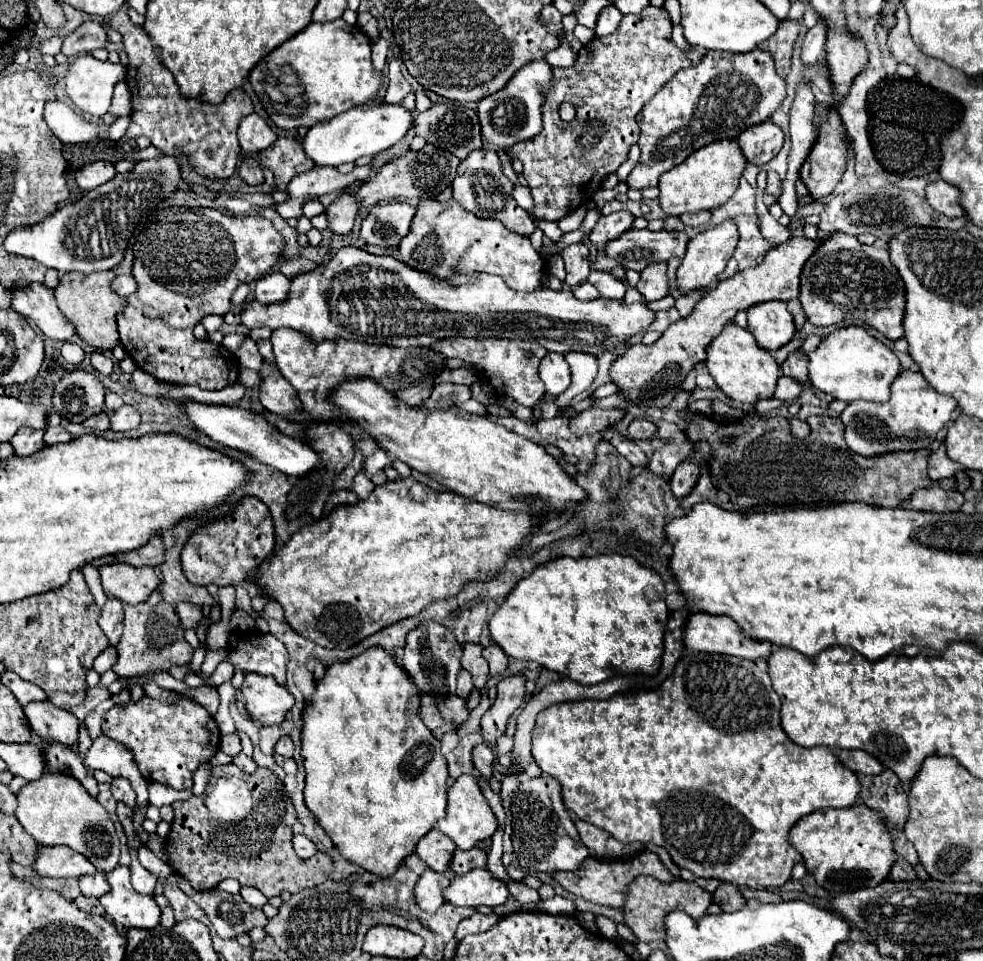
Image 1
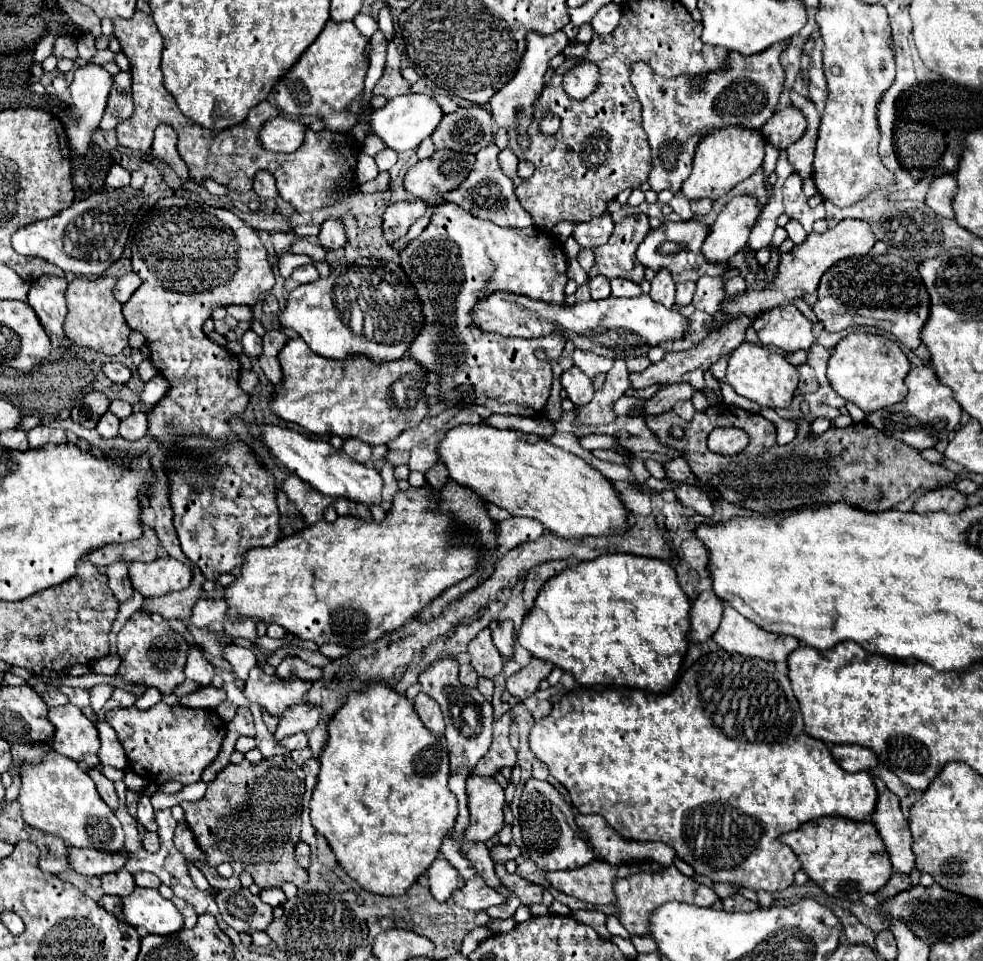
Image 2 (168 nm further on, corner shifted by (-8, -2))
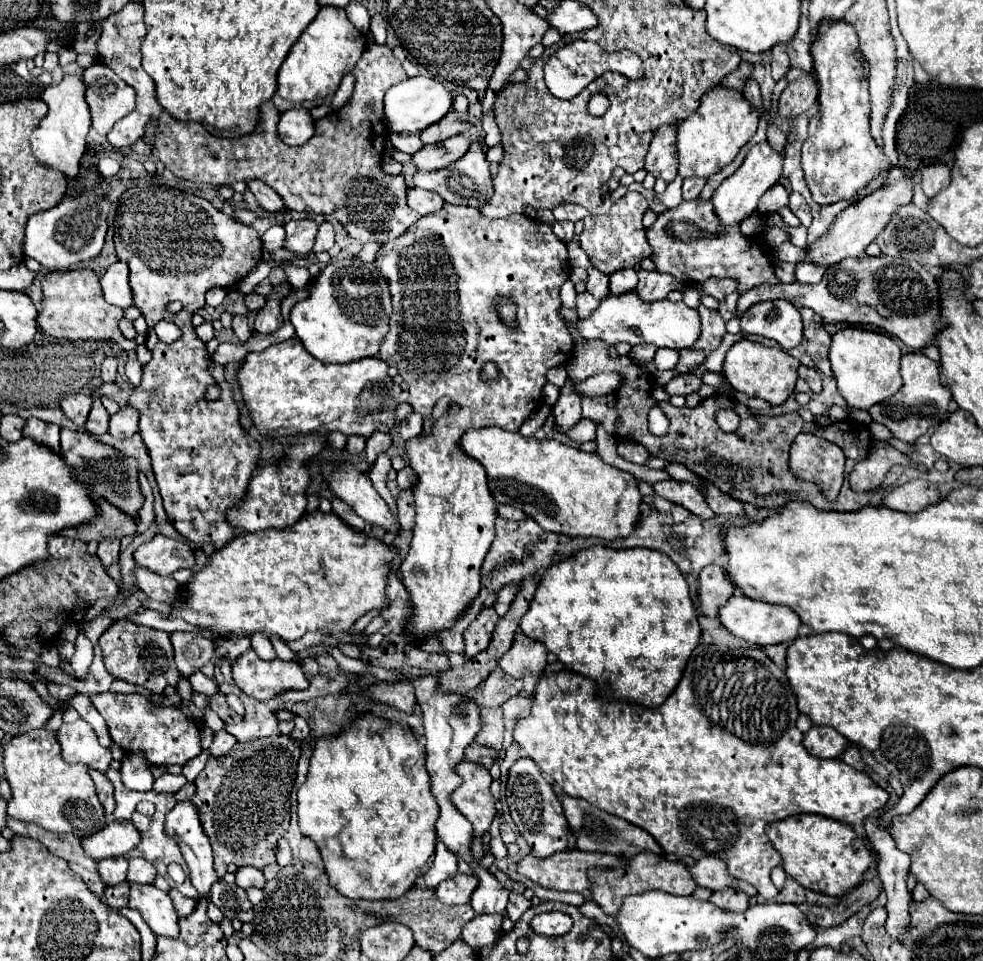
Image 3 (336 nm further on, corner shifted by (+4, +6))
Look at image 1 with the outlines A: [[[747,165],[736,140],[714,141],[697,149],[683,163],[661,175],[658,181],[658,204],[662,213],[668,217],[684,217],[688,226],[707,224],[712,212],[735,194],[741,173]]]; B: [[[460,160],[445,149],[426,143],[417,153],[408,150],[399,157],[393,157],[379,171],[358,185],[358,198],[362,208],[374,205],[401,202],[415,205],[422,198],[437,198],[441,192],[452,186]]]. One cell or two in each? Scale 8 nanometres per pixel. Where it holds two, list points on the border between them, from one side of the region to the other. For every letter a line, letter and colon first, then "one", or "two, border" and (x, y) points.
A: two, border (711, 212), (706, 210), (688, 213), (684, 217)
B: one

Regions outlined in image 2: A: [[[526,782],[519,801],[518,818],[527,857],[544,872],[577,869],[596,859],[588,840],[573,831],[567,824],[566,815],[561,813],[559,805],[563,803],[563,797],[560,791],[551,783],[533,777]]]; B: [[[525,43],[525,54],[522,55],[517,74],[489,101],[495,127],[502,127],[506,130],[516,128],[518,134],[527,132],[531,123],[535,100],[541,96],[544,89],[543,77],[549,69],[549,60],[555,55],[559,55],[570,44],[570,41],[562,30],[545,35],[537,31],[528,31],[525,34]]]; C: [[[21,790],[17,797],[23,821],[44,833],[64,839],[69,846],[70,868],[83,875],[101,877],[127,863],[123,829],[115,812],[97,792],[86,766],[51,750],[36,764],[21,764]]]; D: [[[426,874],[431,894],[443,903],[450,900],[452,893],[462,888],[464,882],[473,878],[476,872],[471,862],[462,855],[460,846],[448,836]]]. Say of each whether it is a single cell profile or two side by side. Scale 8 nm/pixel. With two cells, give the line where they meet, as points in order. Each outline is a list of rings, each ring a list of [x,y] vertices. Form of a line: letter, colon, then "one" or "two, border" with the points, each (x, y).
A: one
B: one
C: two, border (70, 848), (75, 846), (120, 851)
D: two, border (440, 851), (452, 866), (465, 880)

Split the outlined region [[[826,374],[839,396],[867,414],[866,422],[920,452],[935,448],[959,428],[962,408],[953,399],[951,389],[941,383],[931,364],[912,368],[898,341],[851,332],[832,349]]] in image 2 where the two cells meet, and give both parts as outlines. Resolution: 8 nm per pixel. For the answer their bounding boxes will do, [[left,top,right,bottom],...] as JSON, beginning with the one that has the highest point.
[[826,332,911,415],[866,364,961,452]]

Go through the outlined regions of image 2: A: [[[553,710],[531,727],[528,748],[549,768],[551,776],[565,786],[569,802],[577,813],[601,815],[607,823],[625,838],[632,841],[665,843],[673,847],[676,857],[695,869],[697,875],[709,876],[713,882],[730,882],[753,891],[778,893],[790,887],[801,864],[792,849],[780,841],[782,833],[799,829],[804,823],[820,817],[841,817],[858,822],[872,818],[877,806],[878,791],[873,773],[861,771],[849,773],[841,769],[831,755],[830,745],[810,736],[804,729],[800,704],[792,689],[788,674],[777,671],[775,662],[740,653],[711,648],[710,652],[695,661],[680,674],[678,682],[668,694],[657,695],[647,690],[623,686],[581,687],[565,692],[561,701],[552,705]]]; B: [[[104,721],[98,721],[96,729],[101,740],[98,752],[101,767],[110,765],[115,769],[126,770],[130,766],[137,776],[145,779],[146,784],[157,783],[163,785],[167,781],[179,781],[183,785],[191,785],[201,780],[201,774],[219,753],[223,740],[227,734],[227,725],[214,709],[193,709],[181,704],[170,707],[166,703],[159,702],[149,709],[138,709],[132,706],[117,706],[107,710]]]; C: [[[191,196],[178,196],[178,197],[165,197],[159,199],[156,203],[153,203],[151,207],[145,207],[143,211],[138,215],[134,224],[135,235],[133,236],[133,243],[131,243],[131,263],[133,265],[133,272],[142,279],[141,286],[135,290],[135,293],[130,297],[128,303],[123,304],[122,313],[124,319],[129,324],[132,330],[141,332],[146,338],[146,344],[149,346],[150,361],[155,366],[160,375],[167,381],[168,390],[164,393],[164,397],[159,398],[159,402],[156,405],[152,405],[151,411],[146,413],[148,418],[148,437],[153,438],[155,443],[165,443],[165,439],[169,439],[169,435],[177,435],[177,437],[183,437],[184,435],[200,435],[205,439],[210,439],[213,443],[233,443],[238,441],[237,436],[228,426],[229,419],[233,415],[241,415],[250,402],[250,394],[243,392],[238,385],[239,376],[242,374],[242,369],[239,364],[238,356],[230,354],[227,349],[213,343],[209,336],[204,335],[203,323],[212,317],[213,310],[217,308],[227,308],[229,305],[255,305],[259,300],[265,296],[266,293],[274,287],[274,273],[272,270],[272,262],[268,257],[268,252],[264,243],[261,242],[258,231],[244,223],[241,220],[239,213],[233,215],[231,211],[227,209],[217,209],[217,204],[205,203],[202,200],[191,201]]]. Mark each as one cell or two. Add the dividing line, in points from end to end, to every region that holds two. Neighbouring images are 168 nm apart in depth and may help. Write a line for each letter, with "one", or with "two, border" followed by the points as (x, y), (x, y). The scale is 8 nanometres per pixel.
A: one
B: two, border (104, 719), (115, 731), (129, 765)
C: one

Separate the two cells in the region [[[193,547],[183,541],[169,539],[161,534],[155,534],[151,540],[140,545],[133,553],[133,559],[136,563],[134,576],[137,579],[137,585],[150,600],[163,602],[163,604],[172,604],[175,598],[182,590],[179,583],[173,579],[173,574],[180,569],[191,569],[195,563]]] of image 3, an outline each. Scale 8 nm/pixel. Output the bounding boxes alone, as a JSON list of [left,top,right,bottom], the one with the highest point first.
[[133,534,195,577],[134,566,182,604]]

